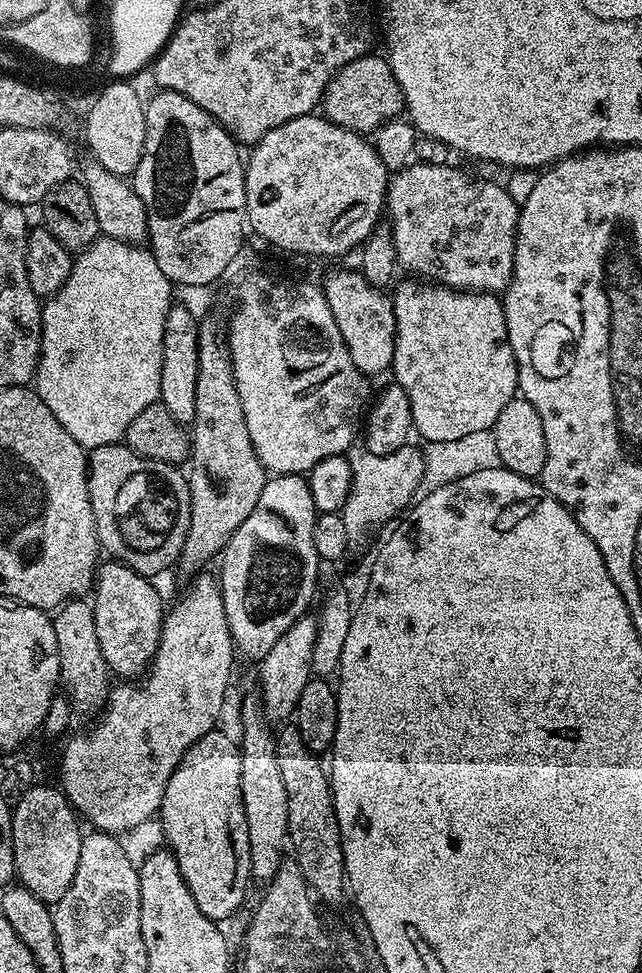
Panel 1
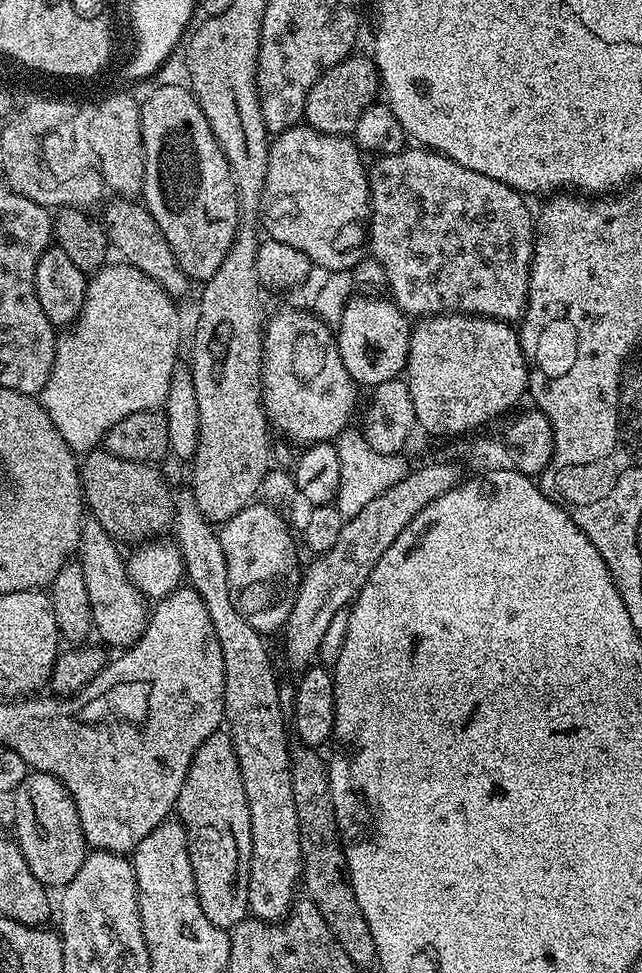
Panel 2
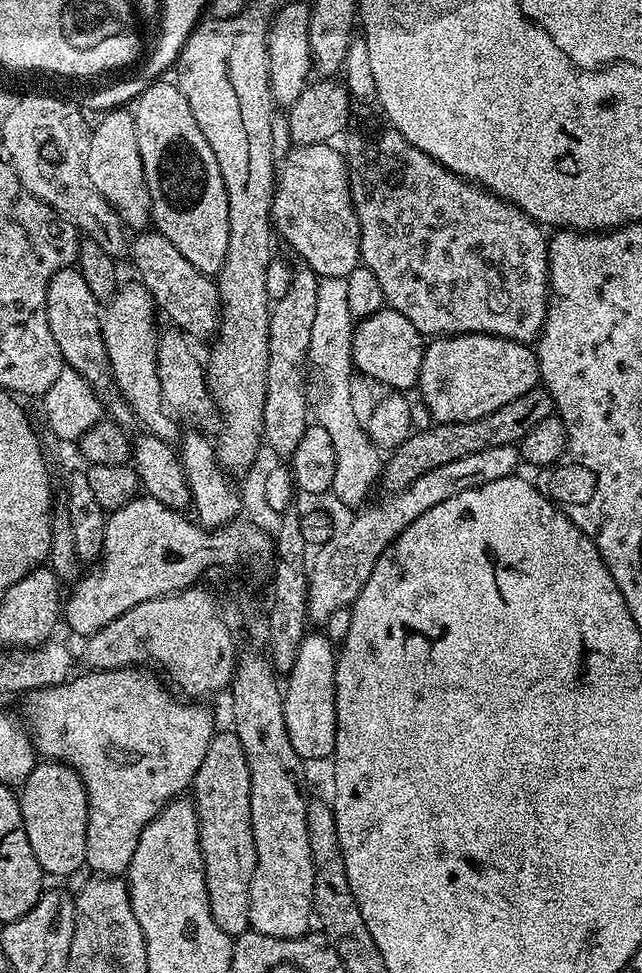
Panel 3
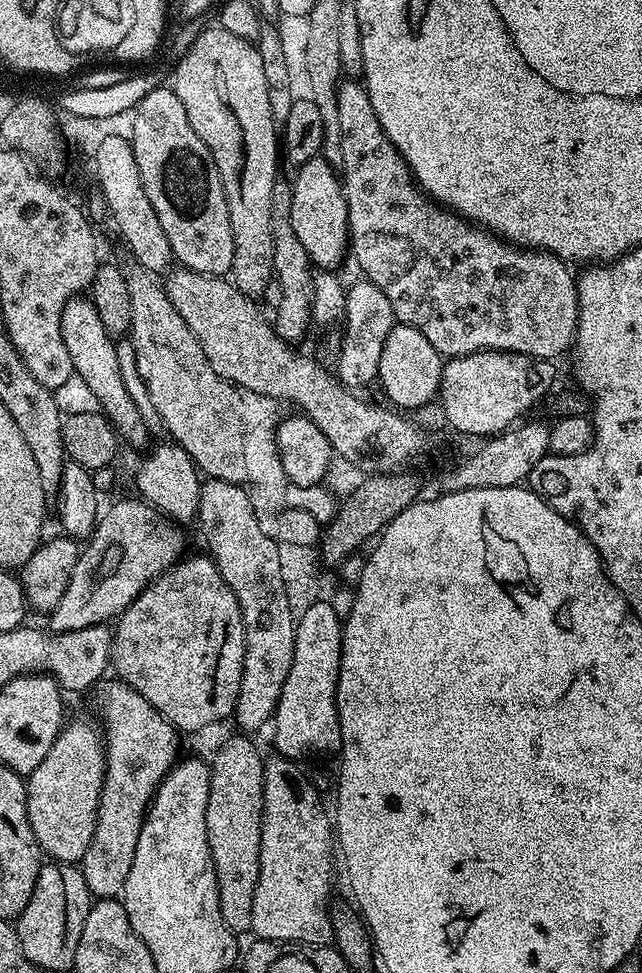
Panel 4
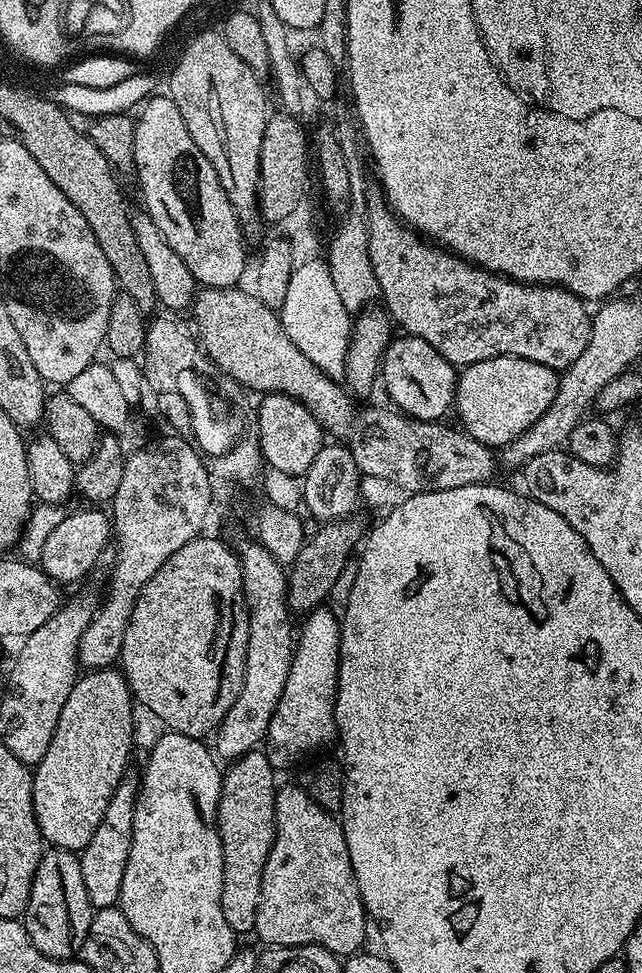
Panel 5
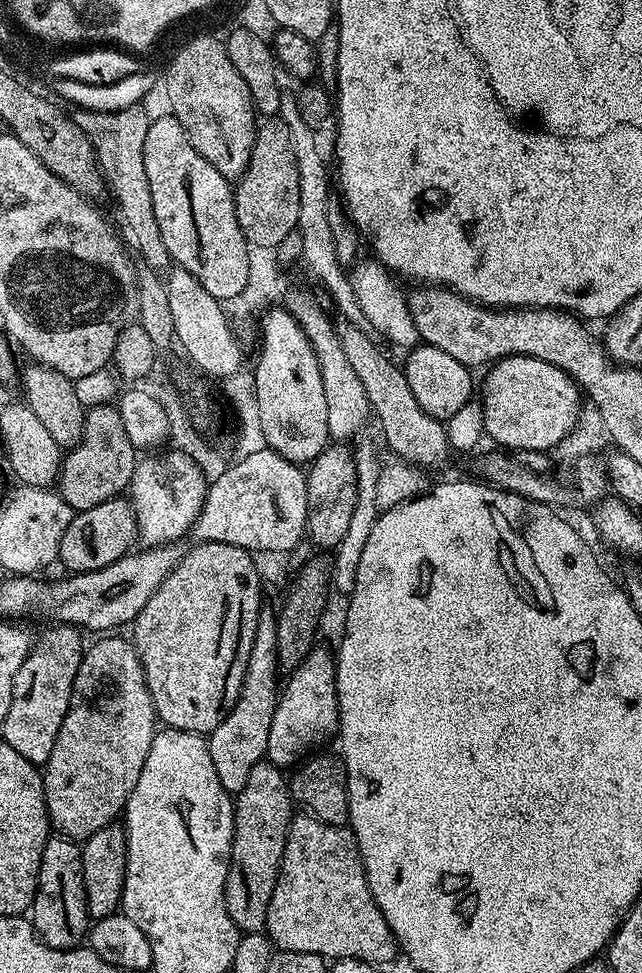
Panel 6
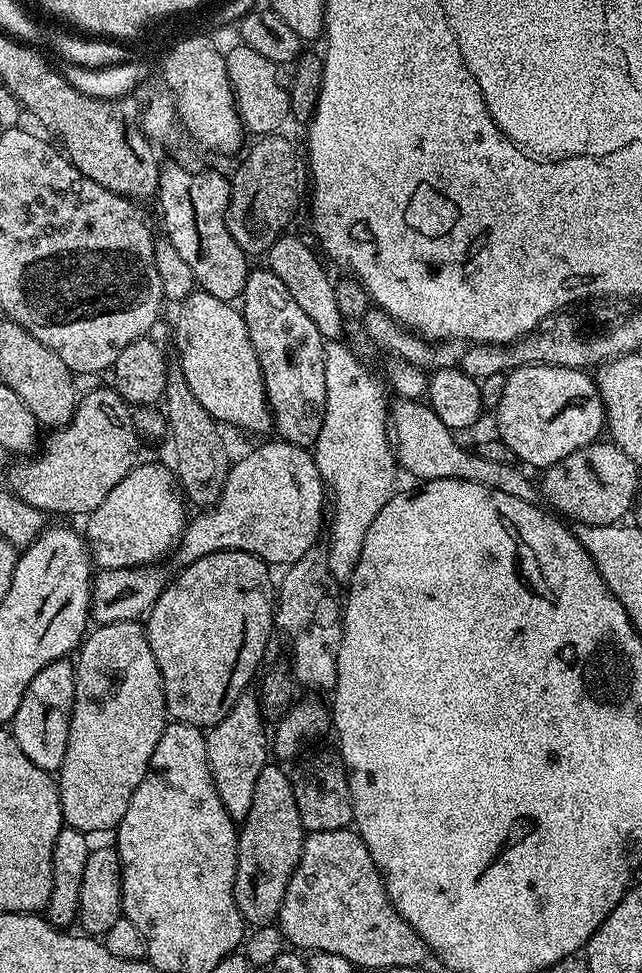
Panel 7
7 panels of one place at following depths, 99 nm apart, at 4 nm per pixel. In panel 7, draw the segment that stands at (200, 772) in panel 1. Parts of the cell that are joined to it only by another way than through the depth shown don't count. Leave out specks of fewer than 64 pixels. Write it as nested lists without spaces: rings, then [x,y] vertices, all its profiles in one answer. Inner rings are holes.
[[[276,762],[265,764],[262,774],[258,774],[258,782],[254,785],[254,798],[250,802],[250,812],[238,828],[236,842],[236,873],[234,874],[234,902],[245,925],[259,926],[271,924],[279,917],[282,898],[286,894],[286,886],[294,874],[300,861],[306,831],[302,818],[299,817],[298,805],[294,800],[291,775],[283,772]]]

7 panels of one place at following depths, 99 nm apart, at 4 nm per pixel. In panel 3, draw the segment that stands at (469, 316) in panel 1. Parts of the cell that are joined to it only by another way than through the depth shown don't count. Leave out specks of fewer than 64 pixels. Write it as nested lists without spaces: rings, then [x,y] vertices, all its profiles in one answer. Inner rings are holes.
[[[471,332],[457,336],[437,336],[427,341],[418,392],[424,395],[424,404],[432,415],[431,419],[445,424],[482,418],[482,414],[494,414],[498,406],[506,406],[506,402],[522,398],[522,394],[526,394],[539,384],[540,367],[536,361],[535,351],[528,344],[520,344],[517,340],[501,336]]]

